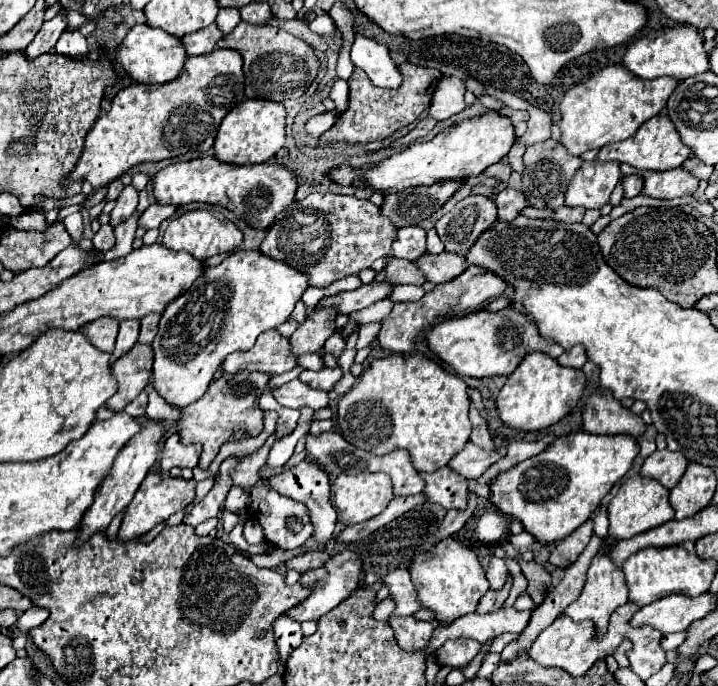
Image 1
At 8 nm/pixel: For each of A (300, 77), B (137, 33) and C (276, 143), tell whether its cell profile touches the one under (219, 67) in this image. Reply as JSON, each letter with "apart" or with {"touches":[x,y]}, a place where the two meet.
{"A":{"touches":[241,66]},"B":{"touches":[165,81]},"C":{"touches":[222,120]}}

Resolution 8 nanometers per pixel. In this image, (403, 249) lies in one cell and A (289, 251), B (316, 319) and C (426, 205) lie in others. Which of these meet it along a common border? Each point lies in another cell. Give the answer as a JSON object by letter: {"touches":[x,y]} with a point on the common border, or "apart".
{"A":{"touches":[392,242]},"B":"apart","C":{"touches":[407,226]}}

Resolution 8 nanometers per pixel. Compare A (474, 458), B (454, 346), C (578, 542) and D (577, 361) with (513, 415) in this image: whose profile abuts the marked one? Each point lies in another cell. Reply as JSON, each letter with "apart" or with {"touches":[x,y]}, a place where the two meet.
{"A":"apart","B":{"touches":[527,356]},"C":"apart","D":{"touches":[567,366]}}

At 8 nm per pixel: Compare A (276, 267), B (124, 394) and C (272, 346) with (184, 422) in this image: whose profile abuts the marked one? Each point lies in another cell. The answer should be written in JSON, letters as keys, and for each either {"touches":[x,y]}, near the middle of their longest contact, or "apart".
{"A":{"touches":[201,395]},"B":"apart","C":{"touches":[247,369]}}

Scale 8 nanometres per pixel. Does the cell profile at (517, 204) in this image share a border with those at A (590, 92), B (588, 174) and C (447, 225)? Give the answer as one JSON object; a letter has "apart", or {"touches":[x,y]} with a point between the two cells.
{"A":"apart","B":"apart","C":{"touches":[496,207]}}

